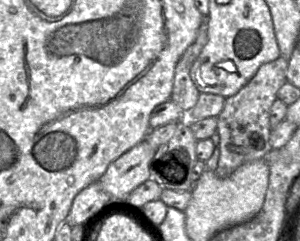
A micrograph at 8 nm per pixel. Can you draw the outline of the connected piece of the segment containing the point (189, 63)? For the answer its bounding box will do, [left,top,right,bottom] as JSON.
[171,16,208,114]

